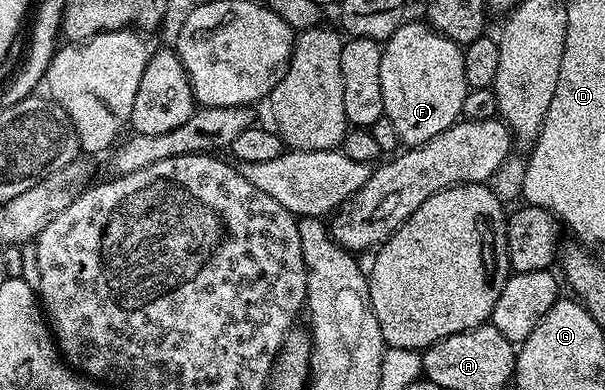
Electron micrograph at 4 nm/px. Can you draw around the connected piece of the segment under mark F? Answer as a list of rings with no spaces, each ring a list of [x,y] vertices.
[[[406,20],[391,37],[385,39],[381,48],[379,84],[383,87],[385,117],[395,124],[398,139],[406,147],[421,146],[427,140],[439,136],[439,132],[455,125],[461,118],[463,100],[470,92],[467,76],[463,76],[462,47],[433,29],[425,20]]]

